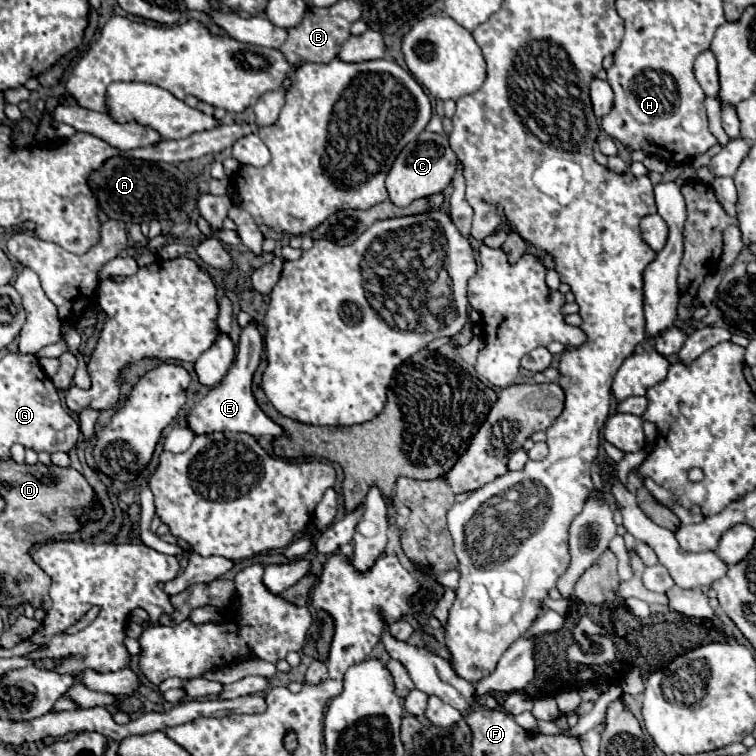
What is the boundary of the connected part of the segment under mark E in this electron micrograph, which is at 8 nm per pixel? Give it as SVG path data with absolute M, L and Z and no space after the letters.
M250 321L242 333L240 333L240 341L238 341L238 353L236 359L226 375L226 379L222 379L218 383L218 387L212 387L208 391L208 395L198 401L188 413L186 413L186 425L190 427L190 431L194 435L202 435L202 433L216 433L216 431L240 431L240 433L250 433L254 437L258 435L268 435L268 437L278 437L282 435L282 429L258 407L254 395L252 395L252 373L256 371L260 357L262 357L262 349L264 349L264 339L260 335L258 323Z

